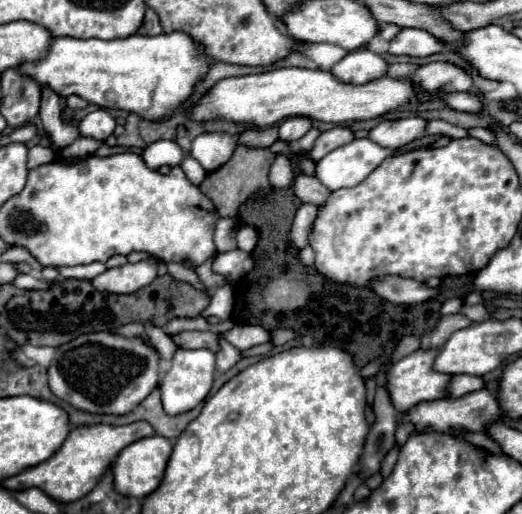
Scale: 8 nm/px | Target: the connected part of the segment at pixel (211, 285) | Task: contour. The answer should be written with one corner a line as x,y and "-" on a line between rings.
206,261
206,263
200,265
200,267
194,267
194,271
200,275
202,283
204,283
208,289
216,289
216,287
222,287
222,285
232,285
232,283
226,281
222,275
218,275
218,273
212,271
212,261

